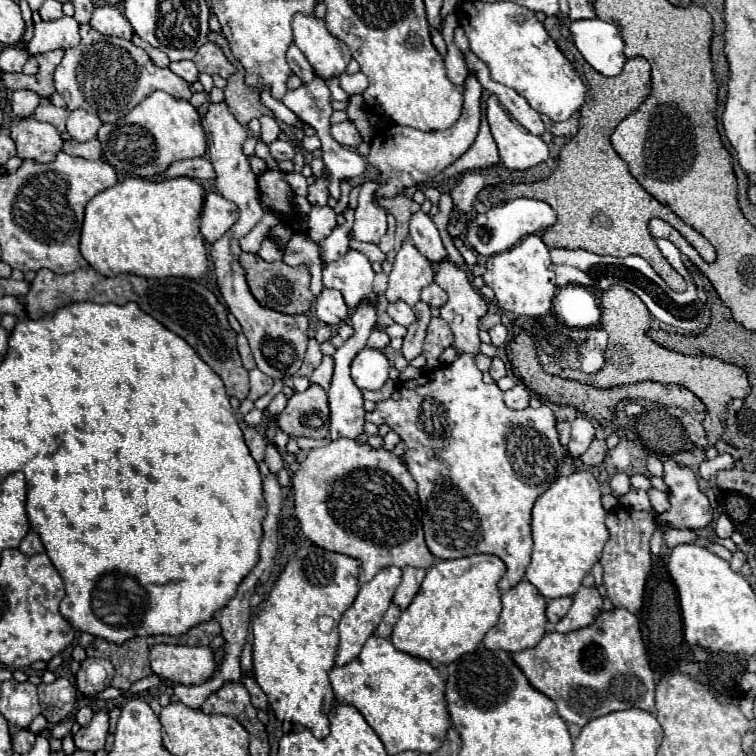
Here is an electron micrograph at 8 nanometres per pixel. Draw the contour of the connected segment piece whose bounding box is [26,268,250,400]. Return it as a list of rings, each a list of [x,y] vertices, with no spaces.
[[[94,268],[76,270],[70,274],[54,274],[52,270],[40,270],[36,278],[32,280],[32,288],[26,294],[26,308],[30,318],[40,318],[48,312],[54,312],[56,308],[72,302],[114,302],[118,304],[118,296],[122,300],[136,300],[138,306],[154,316],[160,324],[164,324],[168,330],[182,336],[196,352],[198,356],[224,380],[226,392],[238,400],[244,400],[248,396],[248,372],[242,368],[238,350],[236,350],[236,334],[232,332],[228,320],[226,320],[226,306],[222,300],[208,290],[206,286],[190,280],[190,278],[142,278],[136,274],[118,274],[114,278],[106,278],[98,274]]]

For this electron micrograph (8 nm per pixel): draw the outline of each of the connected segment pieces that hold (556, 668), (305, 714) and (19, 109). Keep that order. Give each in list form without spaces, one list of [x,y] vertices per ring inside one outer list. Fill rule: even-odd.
[[[624,608],[600,612],[594,624],[574,630],[574,632],[566,632],[566,634],[548,632],[544,634],[538,646],[512,654],[512,660],[520,666],[520,670],[532,684],[532,688],[546,694],[556,704],[558,714],[566,722],[584,726],[592,718],[598,718],[598,716],[604,716],[616,710],[628,710],[628,708],[640,708],[650,714],[656,714],[656,706],[654,706],[656,684],[654,684],[654,674],[650,670],[646,656],[639,619]]]
[[[306,546],[286,564],[278,576],[264,608],[252,622],[254,676],[268,696],[268,704],[282,722],[306,726],[316,738],[330,732],[328,714],[334,704],[328,672],[334,666],[338,650],[338,623],[358,594],[358,560]],[[322,621],[332,621],[332,628],[322,628]]]
[[[14,90],[14,94],[12,94],[12,110],[20,118],[32,116],[36,106],[40,104],[40,100],[42,98],[34,90]]]

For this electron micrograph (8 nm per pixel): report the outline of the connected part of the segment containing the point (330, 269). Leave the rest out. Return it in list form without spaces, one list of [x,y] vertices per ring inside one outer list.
[[[350,248],[346,256],[338,258],[336,262],[330,262],[322,270],[322,276],[326,288],[336,288],[342,292],[344,302],[350,310],[356,310],[372,296],[374,270],[370,268],[368,258],[358,250]]]

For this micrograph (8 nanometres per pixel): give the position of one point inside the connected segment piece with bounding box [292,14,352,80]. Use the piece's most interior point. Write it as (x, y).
(329, 57)

